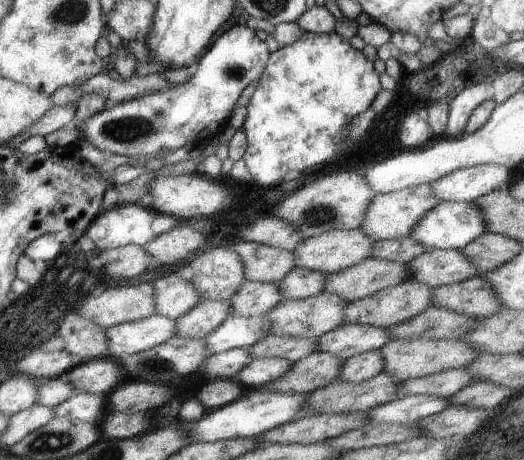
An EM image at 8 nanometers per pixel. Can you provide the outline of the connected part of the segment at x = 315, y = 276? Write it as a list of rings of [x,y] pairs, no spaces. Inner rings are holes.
[[[299,266],[276,282],[283,299],[304,299],[324,290],[326,275]]]

